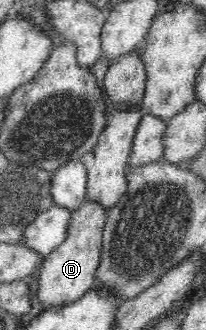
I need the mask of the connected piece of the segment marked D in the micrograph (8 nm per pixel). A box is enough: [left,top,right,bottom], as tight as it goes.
[36,200,108,308]

